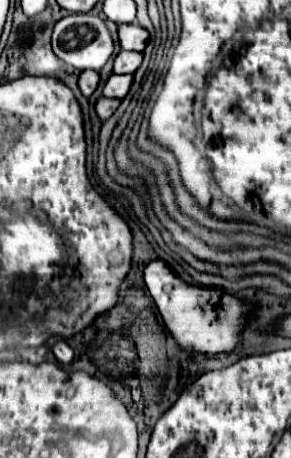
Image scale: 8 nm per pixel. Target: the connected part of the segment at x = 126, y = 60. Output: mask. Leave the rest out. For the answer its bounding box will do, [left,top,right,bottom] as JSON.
[114,51,142,73]

